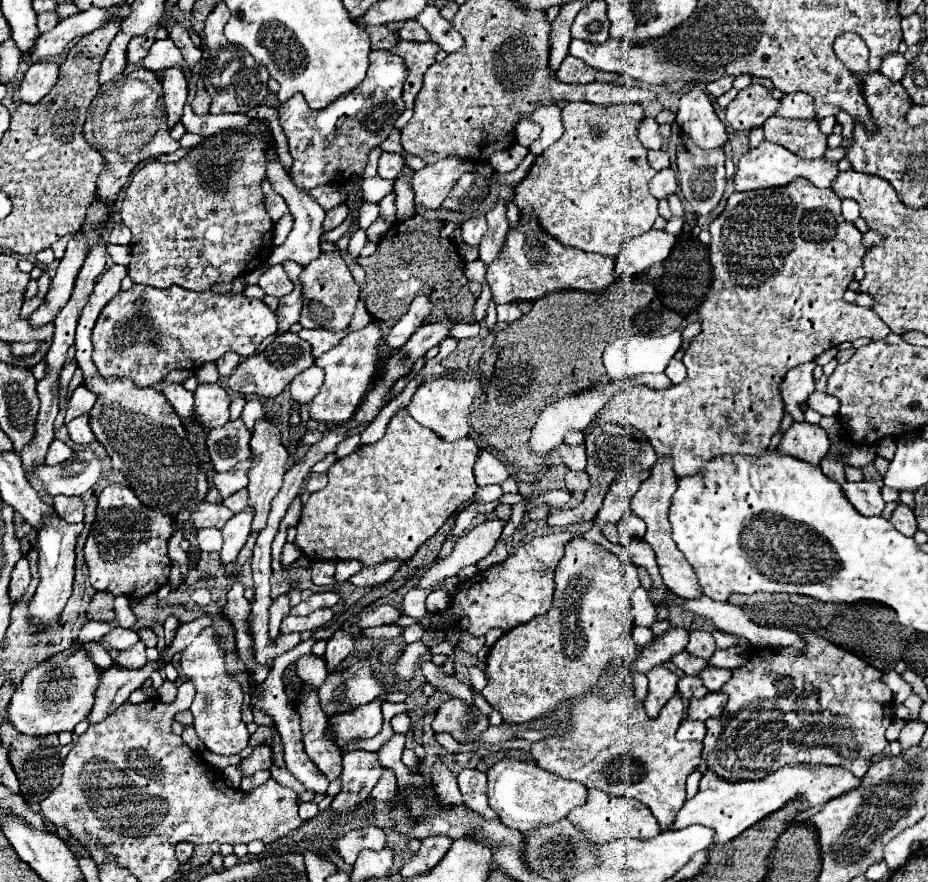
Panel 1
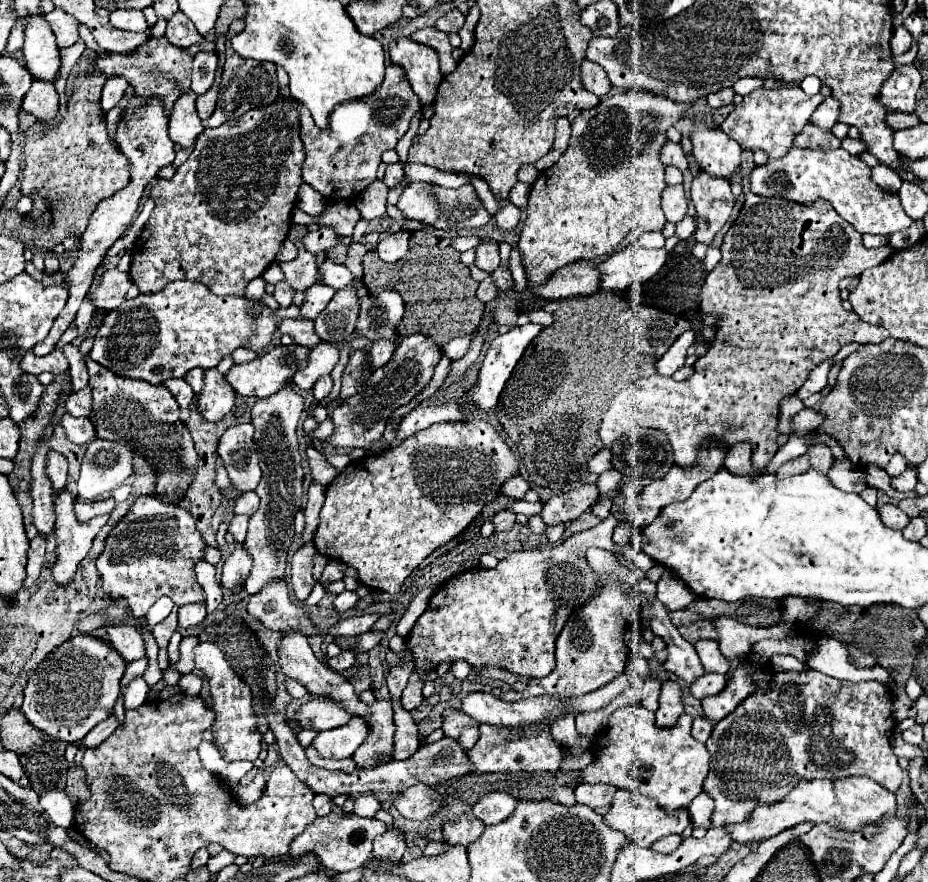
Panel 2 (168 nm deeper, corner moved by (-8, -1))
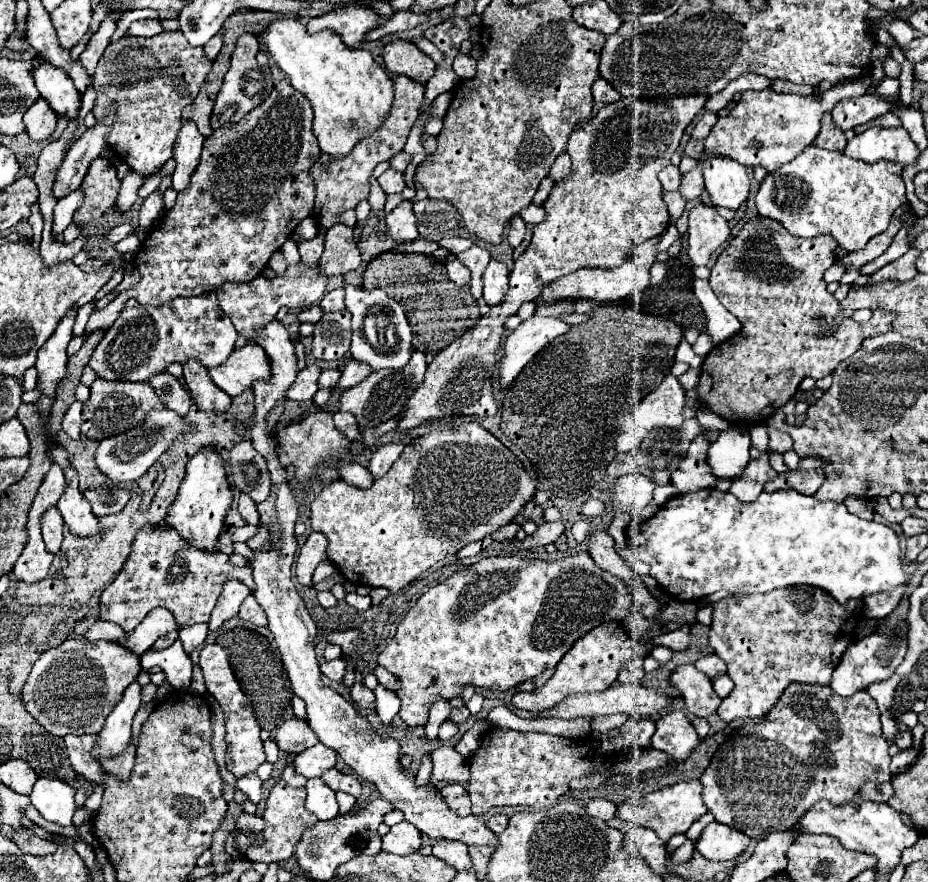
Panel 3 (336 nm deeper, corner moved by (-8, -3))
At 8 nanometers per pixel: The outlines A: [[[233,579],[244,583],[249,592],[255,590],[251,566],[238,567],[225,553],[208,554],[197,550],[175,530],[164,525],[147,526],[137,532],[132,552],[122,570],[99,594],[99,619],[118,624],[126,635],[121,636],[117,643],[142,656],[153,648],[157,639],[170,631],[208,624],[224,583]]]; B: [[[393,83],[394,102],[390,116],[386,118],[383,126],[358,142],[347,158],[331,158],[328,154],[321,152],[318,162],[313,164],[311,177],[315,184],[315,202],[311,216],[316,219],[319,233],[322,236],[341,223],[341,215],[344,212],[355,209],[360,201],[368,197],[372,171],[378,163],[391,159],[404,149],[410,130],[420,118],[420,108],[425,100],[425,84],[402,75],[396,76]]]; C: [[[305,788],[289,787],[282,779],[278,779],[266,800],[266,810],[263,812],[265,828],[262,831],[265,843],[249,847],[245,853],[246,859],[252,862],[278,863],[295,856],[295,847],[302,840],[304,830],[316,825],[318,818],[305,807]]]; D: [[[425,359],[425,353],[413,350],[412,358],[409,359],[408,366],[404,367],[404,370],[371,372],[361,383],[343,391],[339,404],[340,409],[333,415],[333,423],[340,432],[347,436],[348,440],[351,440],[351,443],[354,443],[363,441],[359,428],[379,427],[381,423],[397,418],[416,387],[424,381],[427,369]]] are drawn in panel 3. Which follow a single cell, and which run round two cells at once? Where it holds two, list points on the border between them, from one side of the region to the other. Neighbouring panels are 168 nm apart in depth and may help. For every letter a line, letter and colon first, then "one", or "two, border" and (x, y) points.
A: two, border (177, 629), (172, 616), (164, 608), (157, 606), (138, 625), (126, 633)
B: one
C: one
D: two, border (339, 411), (350, 412), (356, 418), (359, 427)

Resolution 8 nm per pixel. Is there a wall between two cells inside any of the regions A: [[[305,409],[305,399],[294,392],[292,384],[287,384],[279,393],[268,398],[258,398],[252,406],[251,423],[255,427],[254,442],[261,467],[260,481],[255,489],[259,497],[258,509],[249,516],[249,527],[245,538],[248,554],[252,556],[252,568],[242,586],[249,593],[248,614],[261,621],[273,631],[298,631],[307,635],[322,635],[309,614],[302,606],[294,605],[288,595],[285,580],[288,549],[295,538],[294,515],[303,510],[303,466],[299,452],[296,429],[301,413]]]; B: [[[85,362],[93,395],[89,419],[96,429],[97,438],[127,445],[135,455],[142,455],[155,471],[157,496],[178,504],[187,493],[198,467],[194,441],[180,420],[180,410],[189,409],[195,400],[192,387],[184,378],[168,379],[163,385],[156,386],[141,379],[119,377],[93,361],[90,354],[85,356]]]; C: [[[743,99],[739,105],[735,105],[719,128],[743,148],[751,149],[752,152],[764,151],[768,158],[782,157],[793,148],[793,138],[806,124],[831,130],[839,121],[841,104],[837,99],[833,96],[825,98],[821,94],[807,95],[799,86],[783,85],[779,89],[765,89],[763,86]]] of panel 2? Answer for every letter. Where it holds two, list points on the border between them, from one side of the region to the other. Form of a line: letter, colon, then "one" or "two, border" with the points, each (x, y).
A: two, border (284, 578), (272, 578), (259, 590), (249, 595)
B: two, border (163, 383), (173, 396), (180, 409)
C: two, border (824, 97), (811, 113), (809, 123)

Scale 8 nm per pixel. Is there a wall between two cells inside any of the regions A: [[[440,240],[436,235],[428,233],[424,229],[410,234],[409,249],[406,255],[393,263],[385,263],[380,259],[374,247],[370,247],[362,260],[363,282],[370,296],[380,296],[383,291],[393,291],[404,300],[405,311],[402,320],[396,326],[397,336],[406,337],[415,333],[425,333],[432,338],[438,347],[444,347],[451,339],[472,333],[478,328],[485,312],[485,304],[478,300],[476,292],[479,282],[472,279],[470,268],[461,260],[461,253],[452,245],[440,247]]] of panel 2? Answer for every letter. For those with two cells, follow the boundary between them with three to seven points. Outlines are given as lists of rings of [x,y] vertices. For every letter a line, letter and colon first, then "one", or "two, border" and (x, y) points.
A: one

